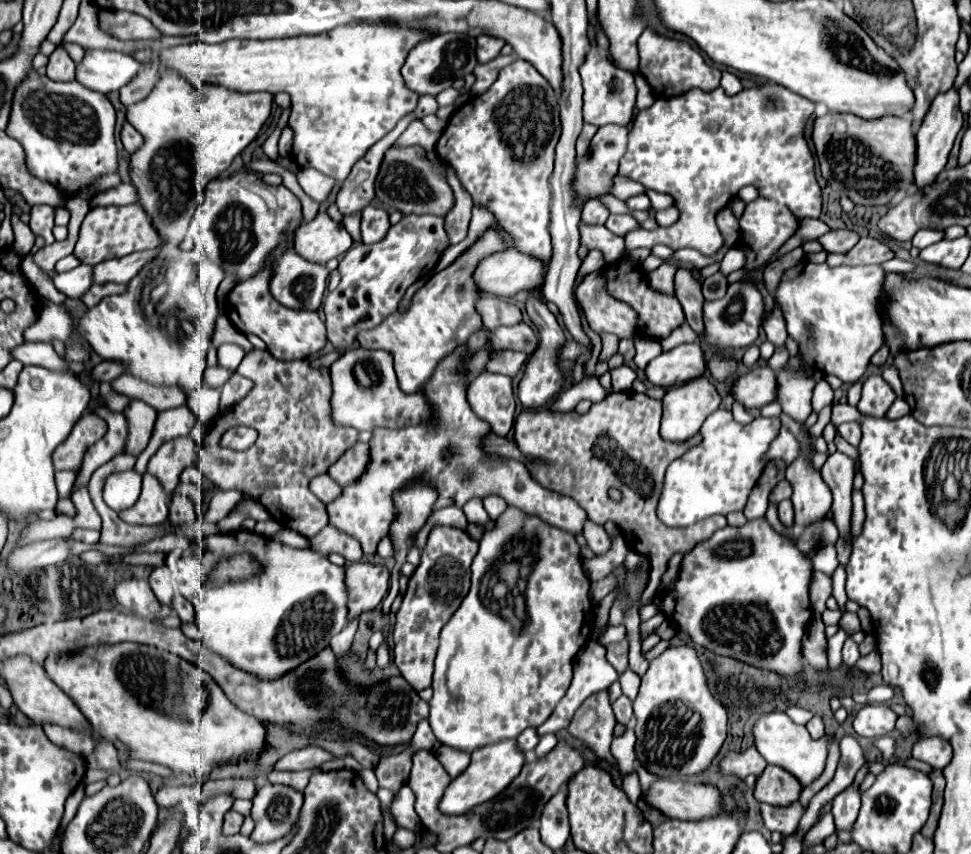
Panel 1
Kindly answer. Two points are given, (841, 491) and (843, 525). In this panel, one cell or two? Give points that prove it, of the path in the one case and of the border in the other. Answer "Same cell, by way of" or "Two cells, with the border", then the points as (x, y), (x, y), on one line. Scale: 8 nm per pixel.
Same cell, by way of (842, 508)

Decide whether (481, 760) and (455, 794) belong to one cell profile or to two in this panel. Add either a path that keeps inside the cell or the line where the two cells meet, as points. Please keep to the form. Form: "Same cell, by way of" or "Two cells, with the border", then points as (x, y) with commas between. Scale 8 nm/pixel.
Same cell, by way of (473, 780)

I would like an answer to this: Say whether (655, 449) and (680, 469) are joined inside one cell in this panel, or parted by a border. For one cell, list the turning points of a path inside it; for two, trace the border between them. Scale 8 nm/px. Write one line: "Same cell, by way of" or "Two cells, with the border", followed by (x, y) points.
Two cells, with the border (663, 521), (657, 514), (657, 508), (664, 488), (666, 471), (688, 449), (702, 442), (703, 437), (700, 432)

